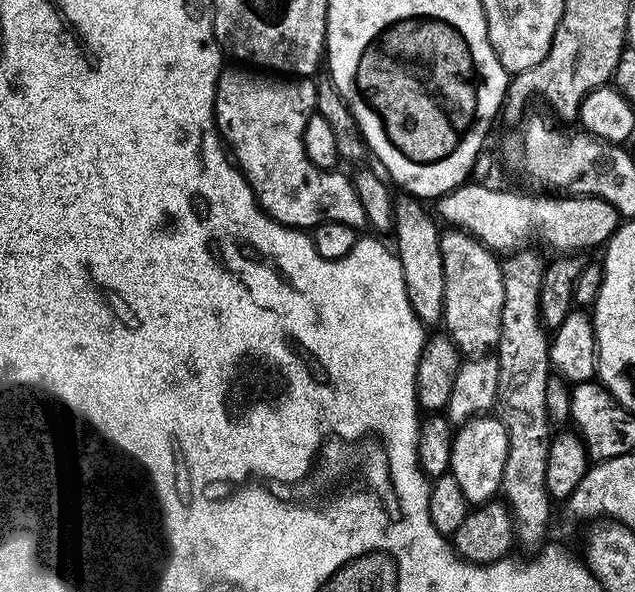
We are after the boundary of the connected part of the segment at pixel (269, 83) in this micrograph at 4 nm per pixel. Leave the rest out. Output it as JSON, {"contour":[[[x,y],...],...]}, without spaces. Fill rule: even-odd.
{"contour":[[[248,68],[236,69],[240,70],[225,69],[216,85],[216,128],[220,132],[225,147],[230,151],[235,165],[250,184],[256,197],[256,203],[263,208],[264,213],[270,215],[275,222],[281,222],[283,226],[293,228],[315,228],[322,222],[341,222],[353,228],[363,227],[366,223],[366,212],[362,212],[362,200],[358,200],[358,192],[352,186],[351,177],[347,173],[340,174],[341,172],[336,170],[320,170],[314,164],[310,164],[306,156],[304,133],[306,132],[306,120],[310,120],[310,116],[316,109],[316,82],[308,76],[273,76],[268,72],[253,72]]]}

